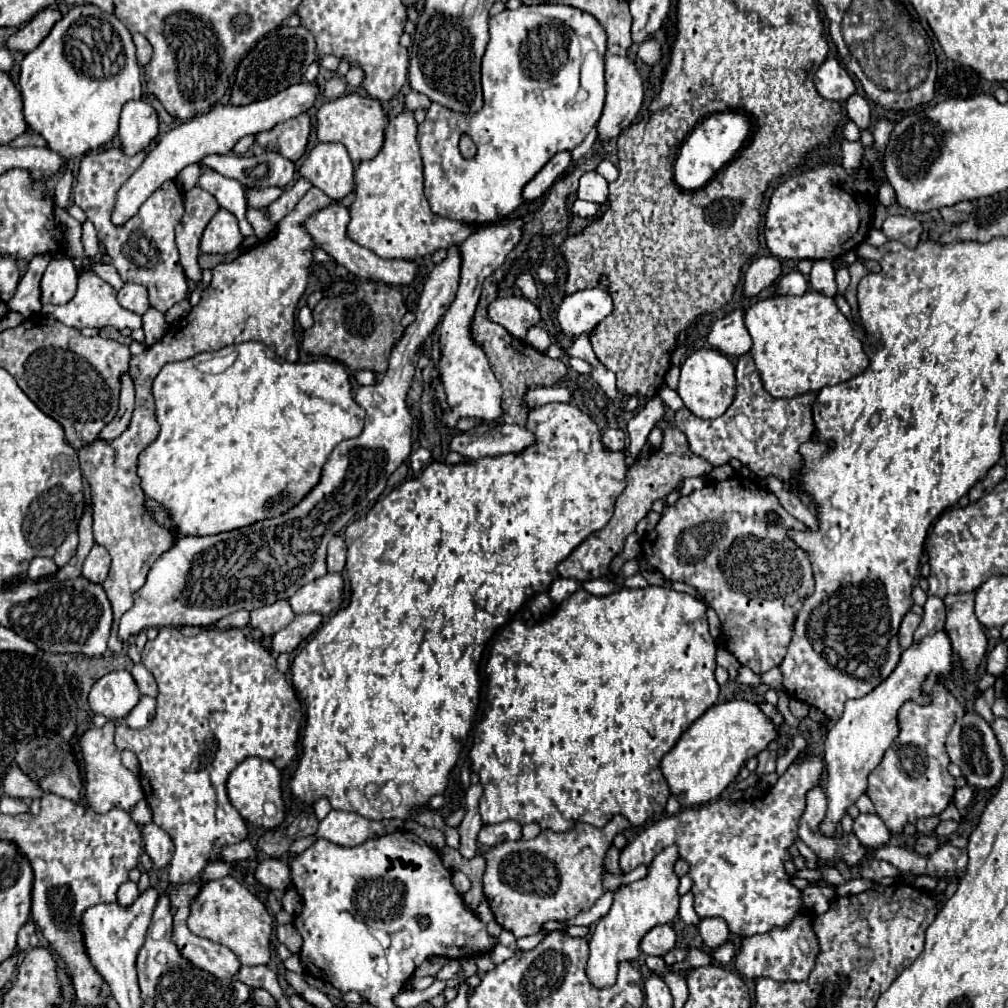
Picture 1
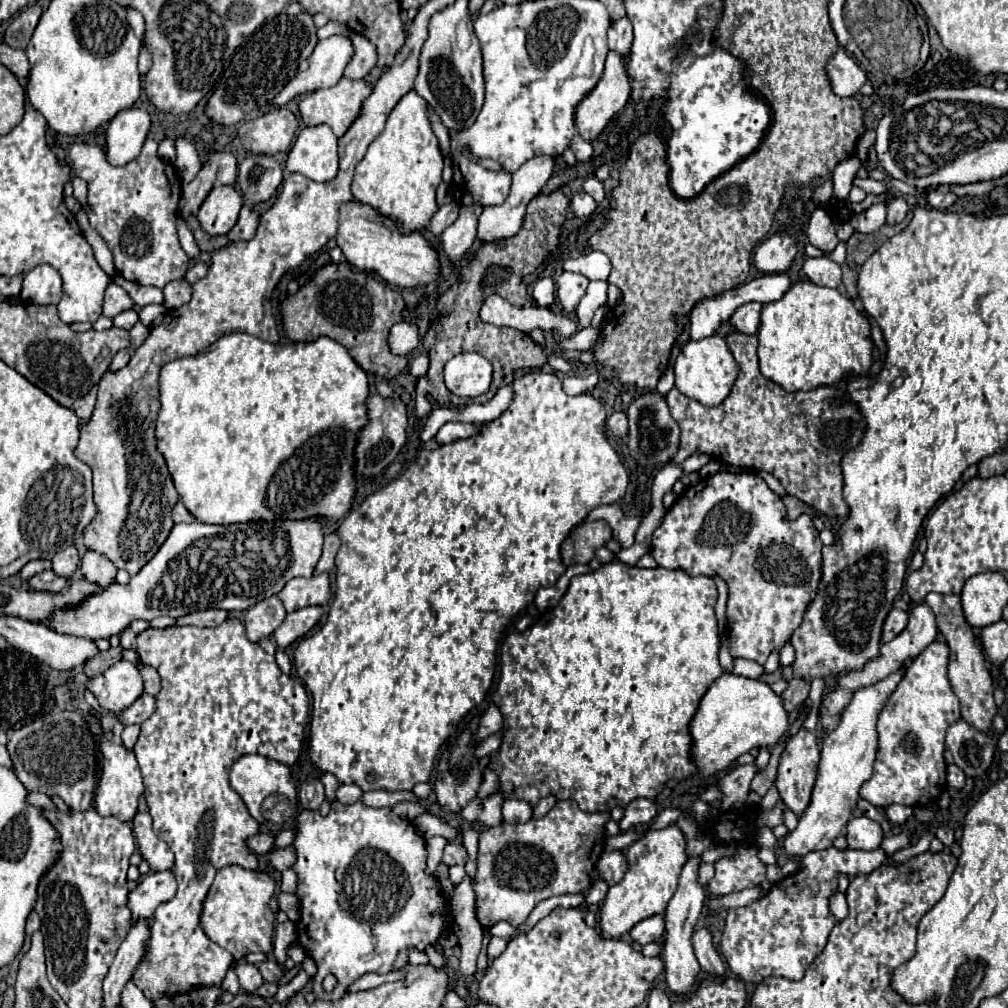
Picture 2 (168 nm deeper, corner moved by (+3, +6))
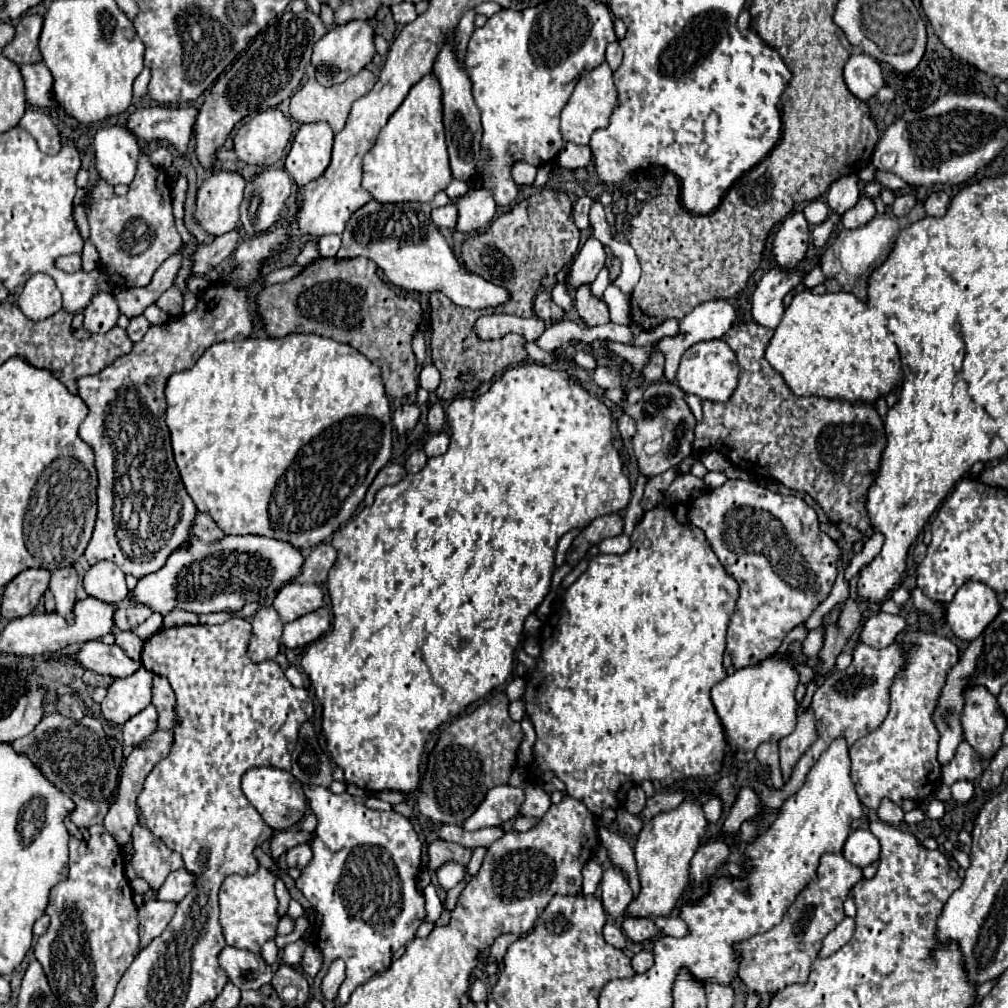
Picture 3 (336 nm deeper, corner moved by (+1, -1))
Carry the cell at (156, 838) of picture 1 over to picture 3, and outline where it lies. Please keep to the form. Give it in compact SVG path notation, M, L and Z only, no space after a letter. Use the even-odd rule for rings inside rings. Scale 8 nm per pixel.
M136 825L132 829L134 857L132 867L138 877L146 879L152 889L158 889L168 873L182 869L182 859L178 853L170 851L160 839L156 839L148 827Z

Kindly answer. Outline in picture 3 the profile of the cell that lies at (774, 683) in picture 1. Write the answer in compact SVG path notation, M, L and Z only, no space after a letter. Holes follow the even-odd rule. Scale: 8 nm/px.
M818 627L814 631L810 631L810 635L802 641L800 645L800 653L808 659L814 659L822 647L822 635L824 635L824 627Z

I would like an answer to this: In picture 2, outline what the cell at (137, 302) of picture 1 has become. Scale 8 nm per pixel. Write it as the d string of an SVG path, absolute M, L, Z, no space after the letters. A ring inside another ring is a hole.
M112 282L108 288L106 288L106 294L104 294L104 304L102 304L102 314L106 318L114 318L116 314L132 308L134 302L132 298L126 294L126 290L122 286L118 286L116 282Z

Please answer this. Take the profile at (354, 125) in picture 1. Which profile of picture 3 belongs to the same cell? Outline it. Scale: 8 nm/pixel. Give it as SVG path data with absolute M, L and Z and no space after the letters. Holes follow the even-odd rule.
M362 69L360 73L356 73L354 77L346 79L344 83L340 83L338 87L322 87L314 77L310 77L290 99L290 115L298 121L298 123L318 123L318 121L326 121L334 133L340 133L346 125L346 119L350 115L350 107L356 99L364 97L372 87L374 87L376 79L368 69Z

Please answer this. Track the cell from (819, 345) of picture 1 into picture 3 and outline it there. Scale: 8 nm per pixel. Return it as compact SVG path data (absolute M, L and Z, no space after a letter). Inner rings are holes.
M810 289L798 291L784 311L780 325L766 349L766 361L784 377L786 385L798 397L828 397L846 401L874 401L900 385L902 367L892 333L872 315L872 311L852 293L814 295Z

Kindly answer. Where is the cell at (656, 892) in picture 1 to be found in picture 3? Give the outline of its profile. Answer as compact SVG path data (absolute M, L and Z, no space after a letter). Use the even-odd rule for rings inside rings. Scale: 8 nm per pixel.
M686 797L686 801L674 811L666 811L644 823L634 845L640 891L626 907L626 917L668 917L674 911L676 901L682 897L688 885L688 865L706 835L706 827L708 821L704 819L702 807L692 797Z

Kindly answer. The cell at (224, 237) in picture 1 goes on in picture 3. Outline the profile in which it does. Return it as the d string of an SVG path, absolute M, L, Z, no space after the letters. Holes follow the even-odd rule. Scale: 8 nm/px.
M214 171L198 189L196 219L204 231L224 235L238 227L238 207L244 195L246 181L238 173Z

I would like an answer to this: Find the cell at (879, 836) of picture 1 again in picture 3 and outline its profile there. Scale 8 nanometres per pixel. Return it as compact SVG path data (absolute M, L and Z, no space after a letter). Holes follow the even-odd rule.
M856 829L846 839L844 855L850 863L866 867L880 857L880 841L870 829Z

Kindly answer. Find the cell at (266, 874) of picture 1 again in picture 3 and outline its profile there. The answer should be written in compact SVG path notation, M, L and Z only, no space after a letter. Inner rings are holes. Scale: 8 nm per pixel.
M302 843L298 847L292 847L290 851L286 851L286 857L284 857L288 869L290 867L302 869L302 867L306 867L306 863L310 863L310 859L312 859L312 851L310 851L310 845L308 843Z

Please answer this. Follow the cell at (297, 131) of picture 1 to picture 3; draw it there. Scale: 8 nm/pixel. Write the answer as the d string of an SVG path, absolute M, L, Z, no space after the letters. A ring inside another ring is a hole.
M272 107L256 113L238 129L234 137L234 151L244 163L268 167L282 159L290 137L290 119L284 117L278 107Z

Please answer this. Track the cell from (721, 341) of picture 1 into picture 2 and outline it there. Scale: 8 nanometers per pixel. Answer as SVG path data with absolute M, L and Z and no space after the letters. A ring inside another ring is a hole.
M748 302L742 304L730 318L730 324L734 326L734 330L744 332L744 334L756 334L760 328L760 310L764 308L764 304L760 302Z

